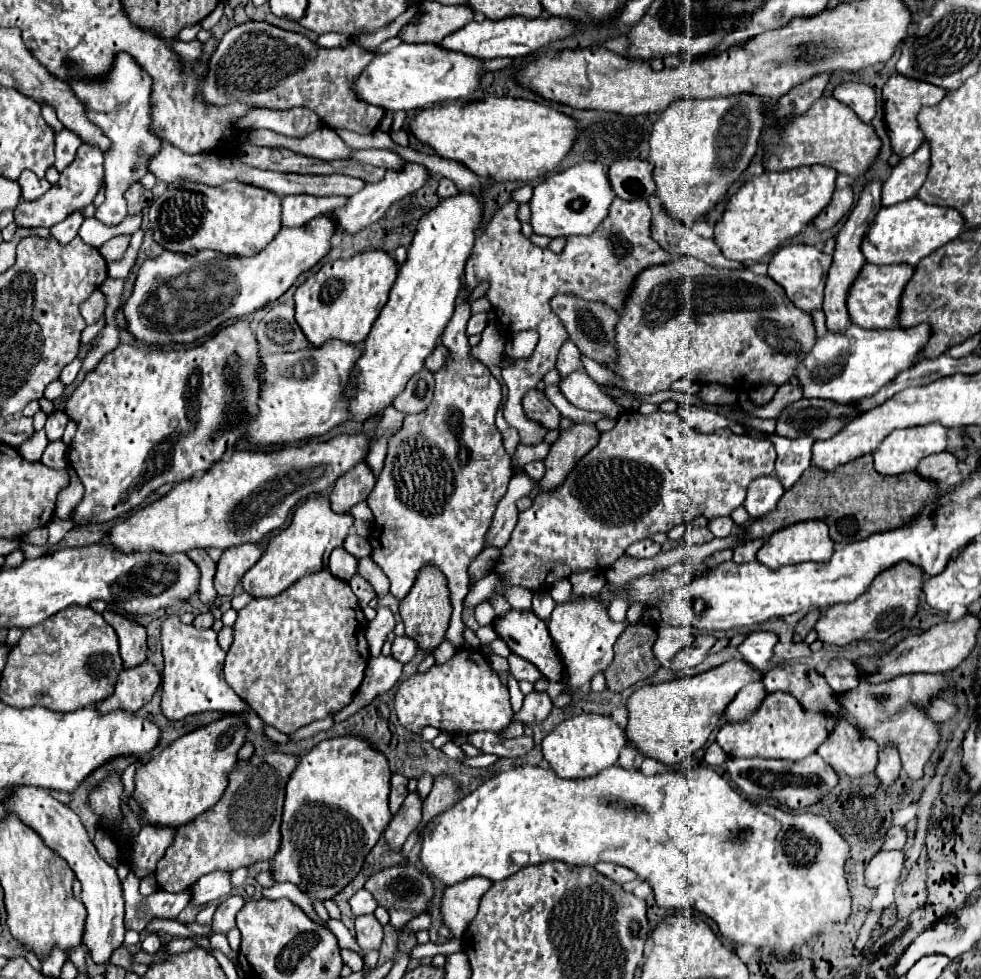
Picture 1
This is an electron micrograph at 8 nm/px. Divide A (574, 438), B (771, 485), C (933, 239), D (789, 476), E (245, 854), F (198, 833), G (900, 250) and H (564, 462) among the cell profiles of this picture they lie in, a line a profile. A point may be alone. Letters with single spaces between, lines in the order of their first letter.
A H
B
C G
D
E F

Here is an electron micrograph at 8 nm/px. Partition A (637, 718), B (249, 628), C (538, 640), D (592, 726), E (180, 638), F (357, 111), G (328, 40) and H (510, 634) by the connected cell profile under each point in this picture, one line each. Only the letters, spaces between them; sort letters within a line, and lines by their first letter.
A
B
C H
D
E
F
G

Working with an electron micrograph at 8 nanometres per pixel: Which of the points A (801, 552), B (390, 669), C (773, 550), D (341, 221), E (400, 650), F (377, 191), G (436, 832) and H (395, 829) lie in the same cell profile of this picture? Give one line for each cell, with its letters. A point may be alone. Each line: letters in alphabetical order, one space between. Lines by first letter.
A C
B
D F
E
G
H

